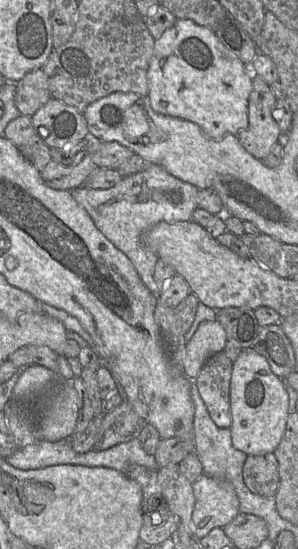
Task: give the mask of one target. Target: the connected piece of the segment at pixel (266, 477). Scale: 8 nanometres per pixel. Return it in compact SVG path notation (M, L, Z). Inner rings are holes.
M274 452L247 455L243 479L251 492L261 496L275 496L279 487L279 474Z

